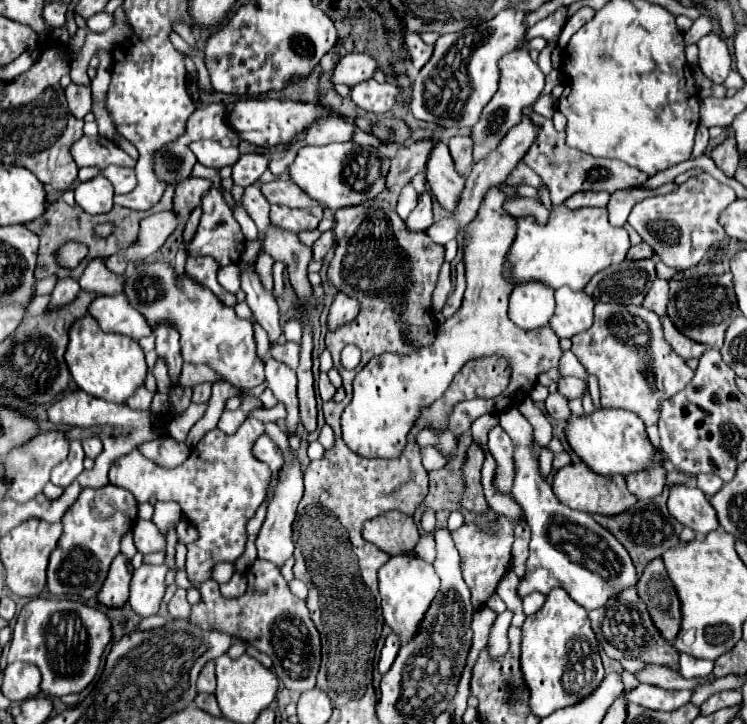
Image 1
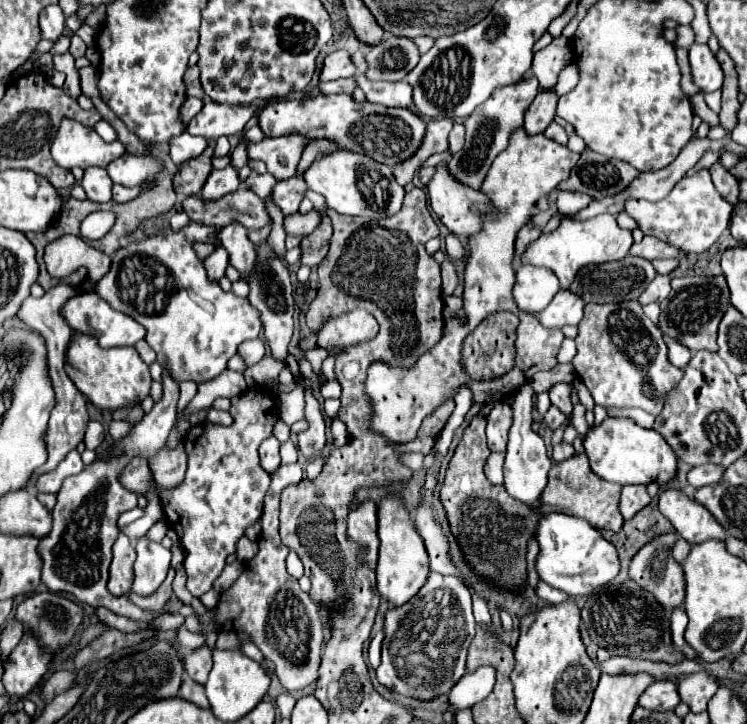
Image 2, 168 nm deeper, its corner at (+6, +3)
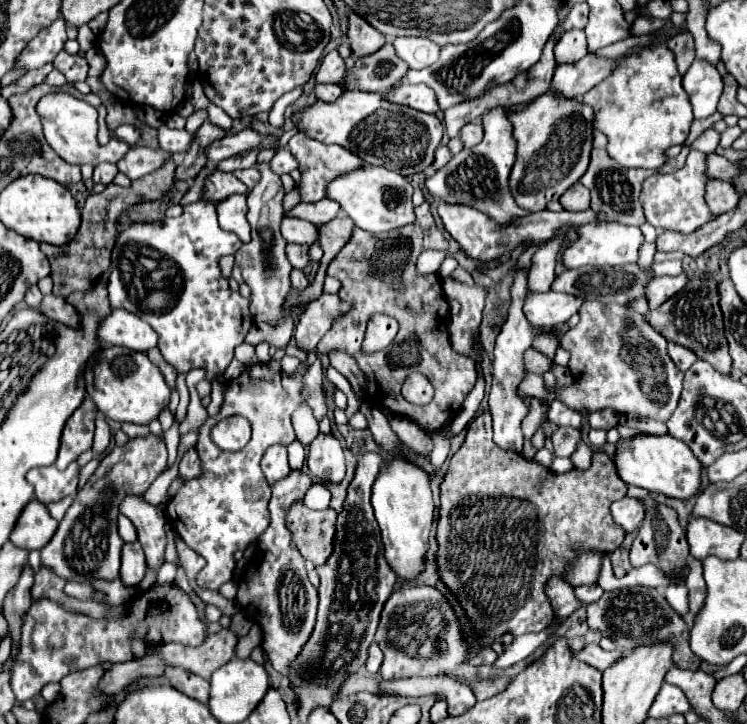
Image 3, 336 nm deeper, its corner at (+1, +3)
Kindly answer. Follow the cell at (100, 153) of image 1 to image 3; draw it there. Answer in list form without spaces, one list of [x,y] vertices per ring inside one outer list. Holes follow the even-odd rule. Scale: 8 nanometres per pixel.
[[[57,91],[57,93],[49,93],[47,97],[43,97],[37,103],[37,111],[43,117],[43,133],[47,143],[55,149],[55,153],[59,157],[63,157],[63,161],[71,163],[71,165],[99,165],[99,163],[117,163],[127,151],[129,145],[123,141],[117,141],[111,137],[109,145],[99,145],[97,141],[97,113],[95,107],[91,107],[89,103],[65,93],[65,91]]]

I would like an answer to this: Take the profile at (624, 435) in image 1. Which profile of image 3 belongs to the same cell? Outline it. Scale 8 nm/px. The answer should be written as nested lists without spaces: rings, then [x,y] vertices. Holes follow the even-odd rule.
[[[637,435],[633,439],[621,439],[617,443],[613,459],[615,459],[615,469],[619,471],[619,477],[627,485],[643,487],[651,493],[663,493],[663,495],[675,497],[675,499],[689,499],[693,493],[697,493],[699,483],[701,483],[701,463],[695,459],[691,449],[683,441],[679,441],[671,435]]]

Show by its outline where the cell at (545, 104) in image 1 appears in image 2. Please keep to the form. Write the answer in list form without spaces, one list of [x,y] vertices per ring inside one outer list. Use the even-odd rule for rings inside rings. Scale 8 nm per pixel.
[[[556,37],[548,47],[540,49],[534,53],[531,71],[535,77],[538,77],[540,89],[552,89],[558,81],[558,75],[561,70],[574,61],[574,45],[568,37]]]

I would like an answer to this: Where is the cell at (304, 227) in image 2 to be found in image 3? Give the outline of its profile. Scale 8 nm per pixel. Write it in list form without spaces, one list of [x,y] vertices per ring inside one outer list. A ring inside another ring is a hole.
[[[295,217],[283,219],[281,235],[287,239],[287,243],[301,243],[301,245],[317,243],[317,227],[309,221],[295,219]]]

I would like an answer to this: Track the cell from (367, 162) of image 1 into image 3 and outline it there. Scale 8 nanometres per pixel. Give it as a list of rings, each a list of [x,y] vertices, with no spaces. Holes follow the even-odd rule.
[[[363,165],[363,169],[353,169],[351,173],[343,173],[343,177],[335,177],[331,185],[327,185],[327,197],[337,201],[341,209],[353,219],[353,223],[369,233],[383,233],[403,225],[413,223],[413,185],[403,179],[399,173],[391,173],[383,167]]]

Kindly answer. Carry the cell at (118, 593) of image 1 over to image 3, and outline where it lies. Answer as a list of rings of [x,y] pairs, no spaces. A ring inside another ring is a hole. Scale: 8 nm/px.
[[[125,543],[123,553],[121,553],[121,581],[127,587],[137,587],[141,579],[145,577],[147,565],[145,565],[145,555],[141,545],[135,543]]]

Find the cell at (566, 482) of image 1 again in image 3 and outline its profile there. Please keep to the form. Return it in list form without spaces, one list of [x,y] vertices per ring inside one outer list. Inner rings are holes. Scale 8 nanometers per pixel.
[[[481,413],[477,417],[473,417],[473,421],[467,427],[467,437],[465,443],[461,445],[461,449],[451,457],[449,463],[449,471],[441,483],[441,507],[439,507],[439,525],[437,525],[437,541],[439,541],[439,553],[437,553],[437,565],[439,565],[439,575],[445,581],[445,585],[451,589],[451,593],[457,595],[457,601],[461,603],[461,607],[465,609],[465,613],[469,615],[469,619],[473,619],[475,623],[475,631],[487,637],[499,637],[503,633],[511,633],[511,635],[525,635],[525,633],[539,633],[545,627],[549,627],[553,623],[553,609],[551,603],[545,595],[545,583],[551,575],[561,575],[565,561],[571,559],[579,547],[583,549],[601,549],[601,551],[615,551],[621,543],[623,543],[623,529],[619,529],[619,525],[615,525],[609,505],[621,497],[627,495],[627,485],[619,479],[613,461],[609,455],[605,455],[603,451],[595,451],[593,459],[591,459],[591,467],[581,471],[581,469],[571,469],[567,473],[555,475],[551,473],[547,467],[539,465],[536,461],[527,461],[523,459],[519,453],[513,451],[503,451],[499,449],[492,439],[492,416],[491,413]]]

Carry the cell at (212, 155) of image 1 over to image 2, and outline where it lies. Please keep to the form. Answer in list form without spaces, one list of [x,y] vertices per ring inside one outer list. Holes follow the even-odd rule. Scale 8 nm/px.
[[[188,131],[170,139],[170,157],[176,165],[180,165],[182,161],[188,161],[190,157],[198,157],[202,149],[206,149],[206,139],[194,137]]]

